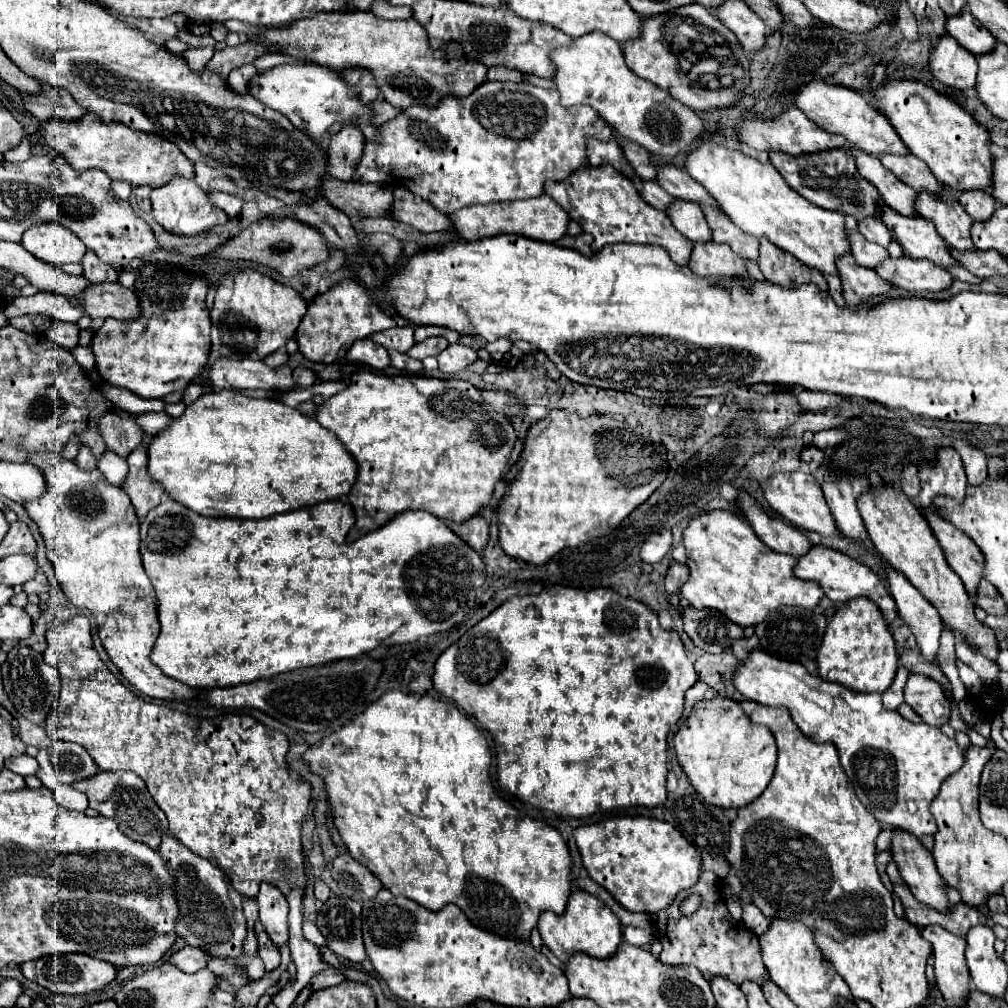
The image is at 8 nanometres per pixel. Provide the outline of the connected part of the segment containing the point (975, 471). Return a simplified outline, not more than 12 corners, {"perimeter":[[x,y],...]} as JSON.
{"perimeter":[[955,441],[963,459],[967,485],[979,487],[987,479],[987,457],[967,441]]}

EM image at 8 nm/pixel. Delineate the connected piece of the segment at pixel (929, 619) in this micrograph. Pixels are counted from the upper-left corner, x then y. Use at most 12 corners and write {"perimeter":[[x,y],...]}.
{"perimeter":[[881,561],[881,569],[925,659],[937,657],[937,609]]}

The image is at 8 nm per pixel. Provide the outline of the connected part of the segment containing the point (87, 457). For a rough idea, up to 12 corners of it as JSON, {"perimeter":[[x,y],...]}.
{"perimeter":[[87,447],[79,449],[75,463],[83,471],[97,469],[97,461]]}

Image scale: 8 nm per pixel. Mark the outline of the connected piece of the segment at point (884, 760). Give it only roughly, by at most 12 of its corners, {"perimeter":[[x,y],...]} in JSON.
{"perimeter":[[761,649],[745,699],[833,743],[889,827],[937,831],[941,783],[965,763],[941,729]]}

